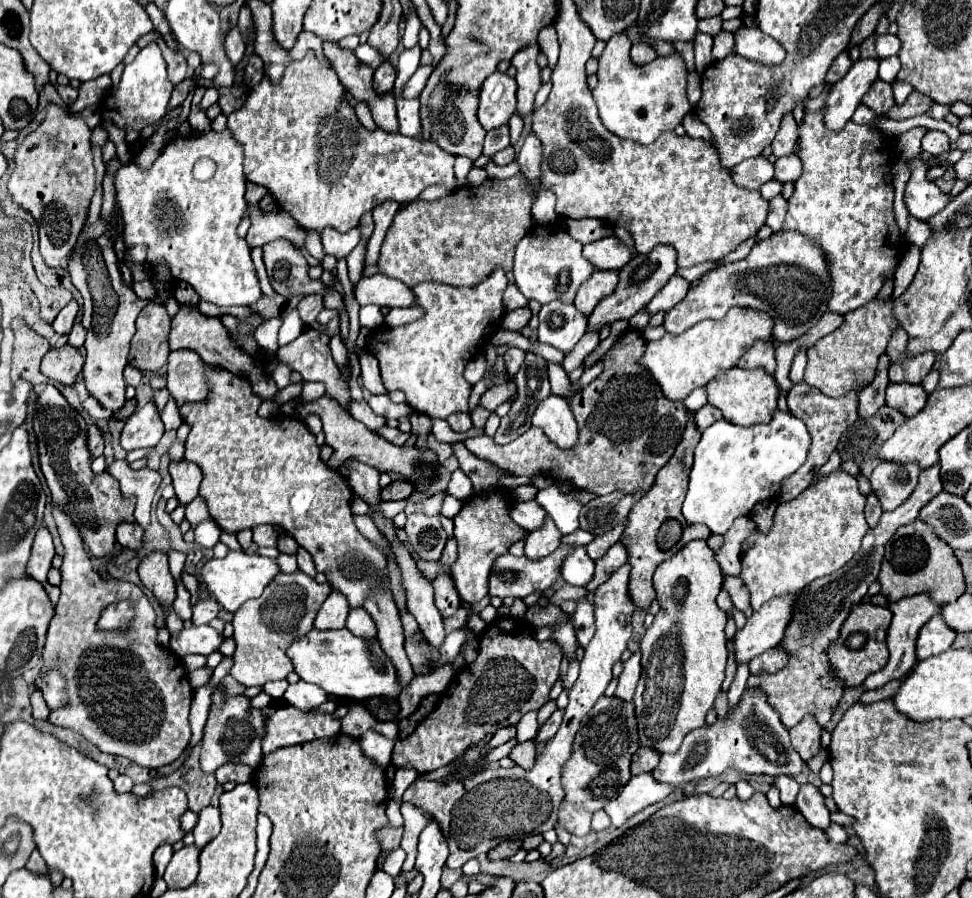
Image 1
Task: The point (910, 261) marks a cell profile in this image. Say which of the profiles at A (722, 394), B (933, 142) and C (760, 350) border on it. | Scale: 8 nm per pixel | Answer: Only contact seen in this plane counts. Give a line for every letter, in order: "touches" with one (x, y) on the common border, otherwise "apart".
A: apart
B: apart
C: apart

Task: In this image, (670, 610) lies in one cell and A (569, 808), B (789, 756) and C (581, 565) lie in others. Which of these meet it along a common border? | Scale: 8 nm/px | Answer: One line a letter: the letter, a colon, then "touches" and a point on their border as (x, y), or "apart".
A: touches (636, 722)
B: touches (683, 738)
C: apart

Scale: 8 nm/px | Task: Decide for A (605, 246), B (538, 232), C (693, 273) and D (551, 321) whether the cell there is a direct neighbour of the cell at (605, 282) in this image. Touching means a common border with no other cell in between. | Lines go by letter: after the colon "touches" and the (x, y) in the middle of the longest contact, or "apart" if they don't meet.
A: touches (605, 269)
B: touches (581, 284)
C: apart
D: touches (579, 311)

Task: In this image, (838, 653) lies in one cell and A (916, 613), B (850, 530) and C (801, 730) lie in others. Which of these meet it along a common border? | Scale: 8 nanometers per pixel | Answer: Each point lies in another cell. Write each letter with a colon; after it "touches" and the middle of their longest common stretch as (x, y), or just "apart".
A: touches (886, 646)
B: apart
C: apart

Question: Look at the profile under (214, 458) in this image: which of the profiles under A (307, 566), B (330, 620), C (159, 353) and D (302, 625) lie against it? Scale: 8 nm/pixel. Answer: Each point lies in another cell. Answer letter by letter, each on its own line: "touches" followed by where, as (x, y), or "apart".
A: touches (310, 556)
B: touches (344, 596)
C: apart
D: touches (330, 585)

